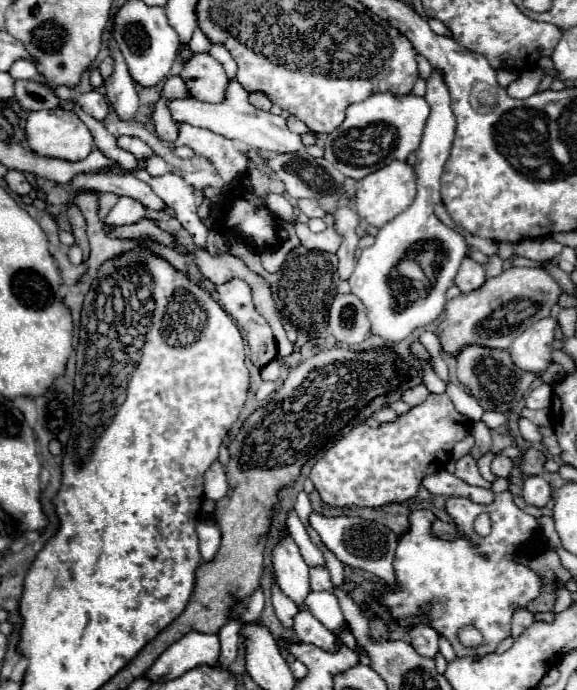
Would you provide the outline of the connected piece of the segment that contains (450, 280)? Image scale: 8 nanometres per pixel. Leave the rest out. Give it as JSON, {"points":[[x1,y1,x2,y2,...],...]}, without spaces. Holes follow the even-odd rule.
{"points":[[436,70,432,72,424,98,430,104,432,112,426,122,424,136,418,148,418,160,414,166,416,176,418,176,418,194,414,202,400,216,396,216,394,220,390,220,378,230,376,242,362,250,356,262,356,270,352,272,348,280,354,296,358,296,362,304,366,306,366,314,372,324,372,334,384,338,386,342,400,342,408,338,416,328,428,326,440,318,446,304,444,292,454,284,458,266,462,258,468,254,468,244,464,242,464,238,458,232,444,226,434,216,434,206,440,202,440,176,448,160,448,152,454,140,454,128,456,128,456,120,450,110,450,94,440,72],[414,250,432,252,428,258,424,256,424,260,420,262,422,268,426,268,424,272,426,272,428,282,408,280,396,272,398,262,404,260,408,252,414,252]]}

